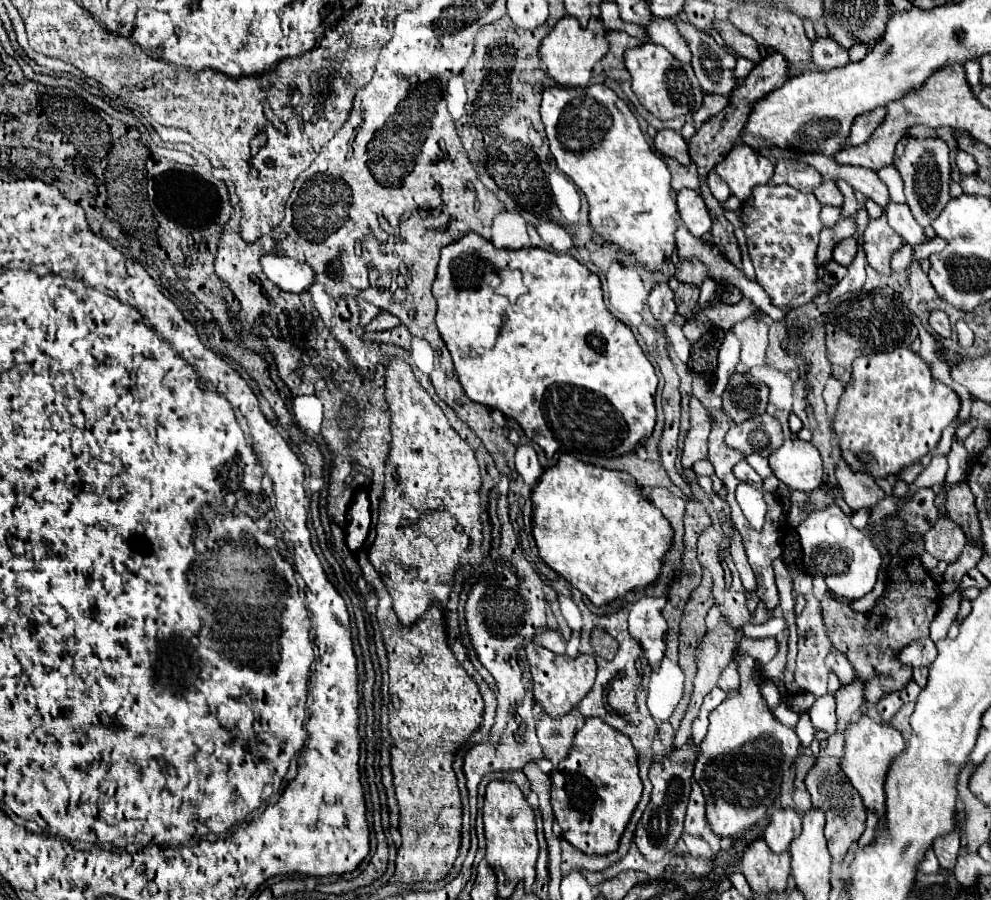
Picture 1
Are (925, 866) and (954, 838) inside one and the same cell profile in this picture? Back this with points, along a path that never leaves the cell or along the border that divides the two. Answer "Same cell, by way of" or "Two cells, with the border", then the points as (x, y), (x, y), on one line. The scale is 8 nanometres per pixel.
Two cells, with the border (932, 848), (934, 850), (934, 853), (936, 854), (936, 857), (938, 858), (938, 861), (940, 862), (942, 871)

